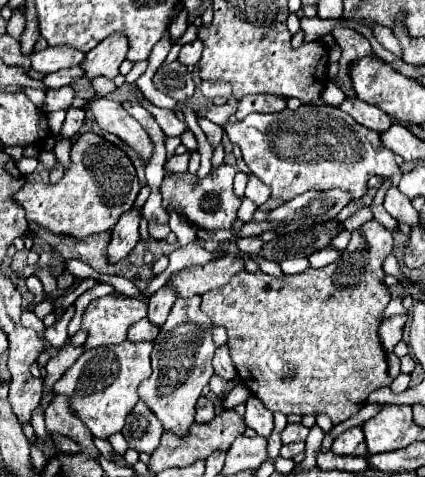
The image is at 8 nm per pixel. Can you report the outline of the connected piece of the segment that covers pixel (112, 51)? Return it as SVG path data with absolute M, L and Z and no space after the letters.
M119 33L109 35L103 39L95 49L85 53L85 59L81 61L83 77L93 81L95 77L107 77L115 79L119 75L119 65L125 61L125 37Z

